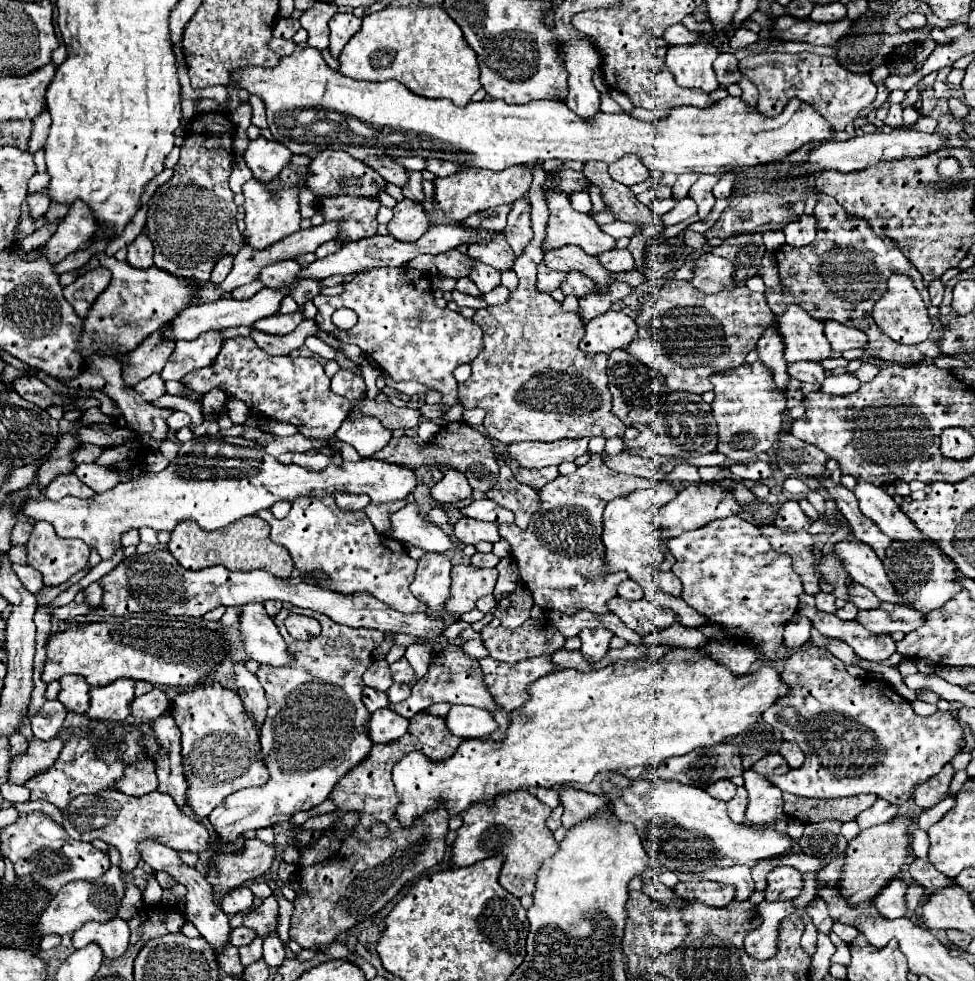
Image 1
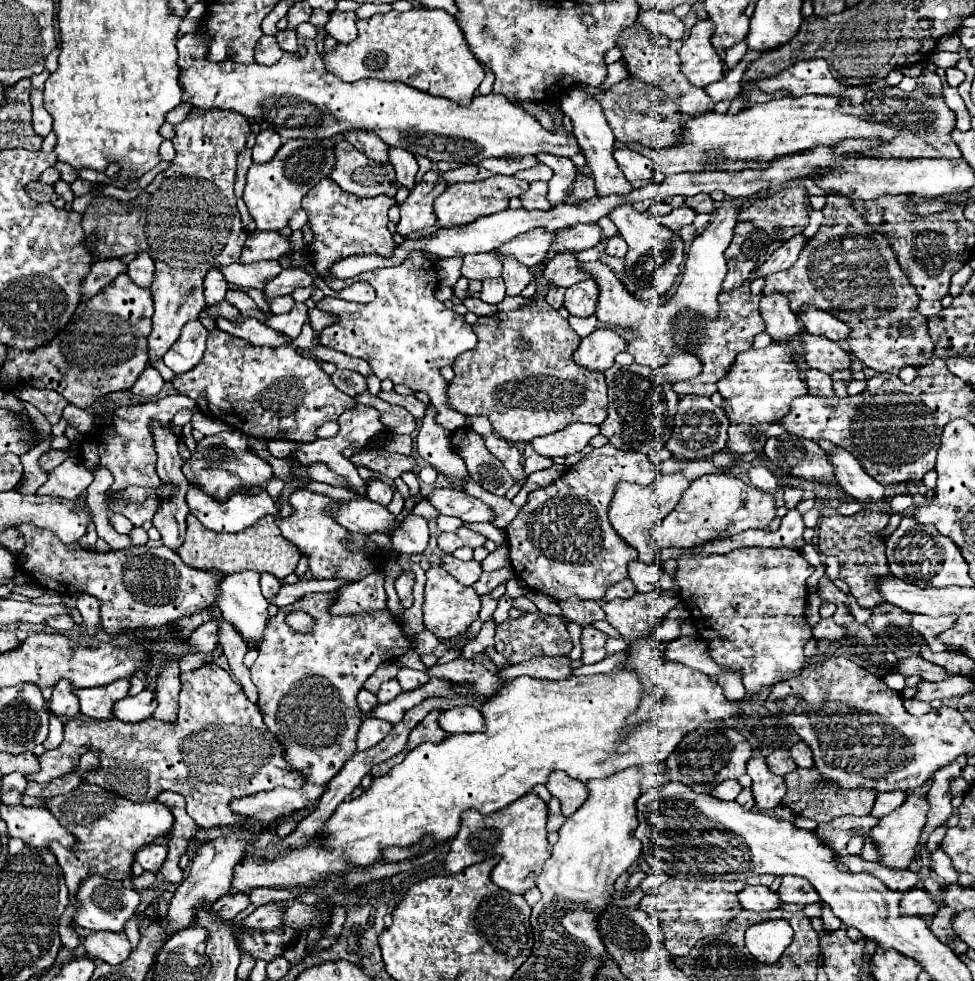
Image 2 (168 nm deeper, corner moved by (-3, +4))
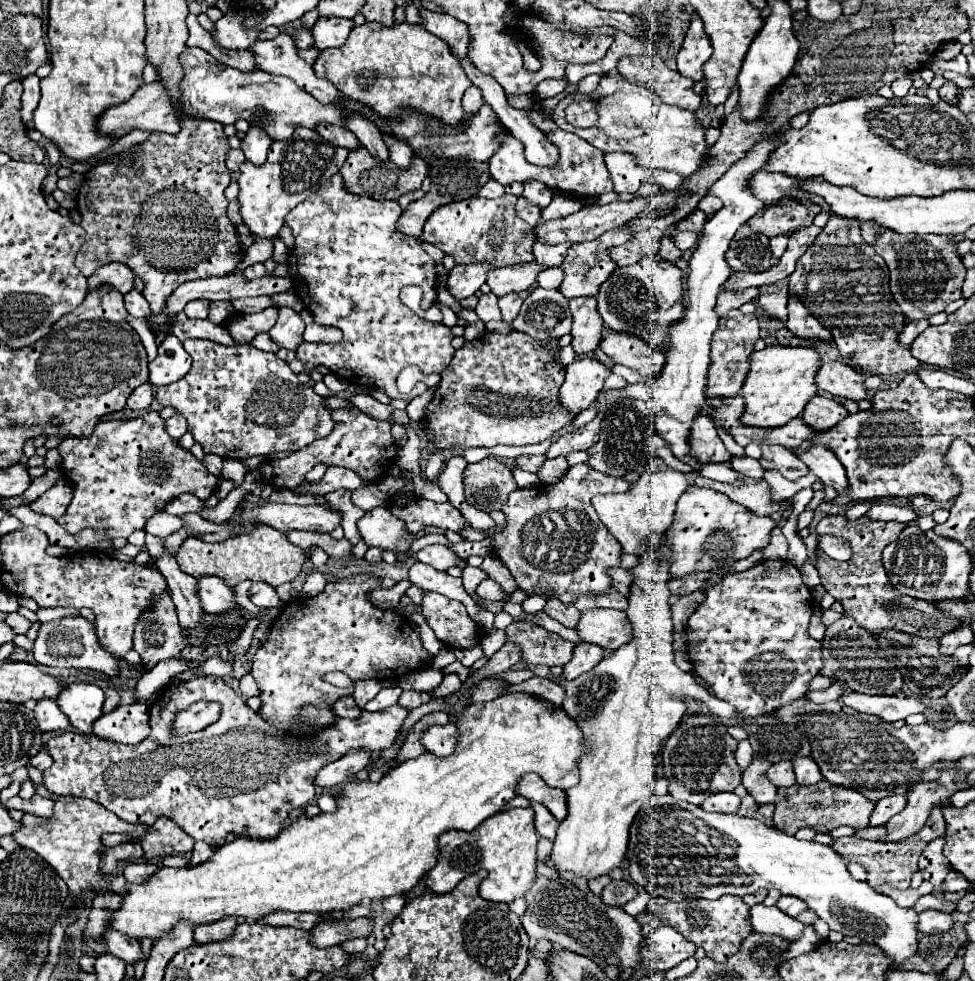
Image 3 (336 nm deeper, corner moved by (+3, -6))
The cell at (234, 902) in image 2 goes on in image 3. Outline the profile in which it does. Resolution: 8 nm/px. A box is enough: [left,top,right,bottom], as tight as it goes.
[194,918,236,944]

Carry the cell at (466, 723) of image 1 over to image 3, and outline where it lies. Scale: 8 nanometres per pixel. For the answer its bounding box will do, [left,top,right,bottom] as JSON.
[422,722,458,756]

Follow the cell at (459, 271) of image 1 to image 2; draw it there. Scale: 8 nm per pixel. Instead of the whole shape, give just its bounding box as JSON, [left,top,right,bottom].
[462,254,502,280]

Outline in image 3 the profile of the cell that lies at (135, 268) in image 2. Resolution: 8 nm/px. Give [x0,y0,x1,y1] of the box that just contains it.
[124,288,150,318]

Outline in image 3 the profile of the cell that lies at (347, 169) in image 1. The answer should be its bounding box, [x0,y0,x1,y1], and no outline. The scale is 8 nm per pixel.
[340,148,428,200]

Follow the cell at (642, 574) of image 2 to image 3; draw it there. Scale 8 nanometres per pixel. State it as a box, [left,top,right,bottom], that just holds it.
[608,566,634,596]

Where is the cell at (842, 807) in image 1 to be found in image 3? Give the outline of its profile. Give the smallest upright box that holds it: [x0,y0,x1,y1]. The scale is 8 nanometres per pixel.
[774,780,874,834]

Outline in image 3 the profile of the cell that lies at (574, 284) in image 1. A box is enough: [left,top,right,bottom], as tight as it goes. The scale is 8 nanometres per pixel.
[572,298,604,354]

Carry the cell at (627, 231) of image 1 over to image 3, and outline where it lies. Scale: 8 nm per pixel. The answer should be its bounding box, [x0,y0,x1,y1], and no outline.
[534,244,570,268]

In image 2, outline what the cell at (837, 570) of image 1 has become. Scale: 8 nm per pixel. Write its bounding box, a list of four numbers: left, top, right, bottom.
[818,508,890,610]

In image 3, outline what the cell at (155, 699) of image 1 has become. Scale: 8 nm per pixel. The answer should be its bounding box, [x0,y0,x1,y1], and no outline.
[94,702,150,744]

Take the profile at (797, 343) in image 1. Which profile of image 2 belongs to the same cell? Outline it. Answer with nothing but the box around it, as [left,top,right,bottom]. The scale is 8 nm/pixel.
[802,332,852,374]

